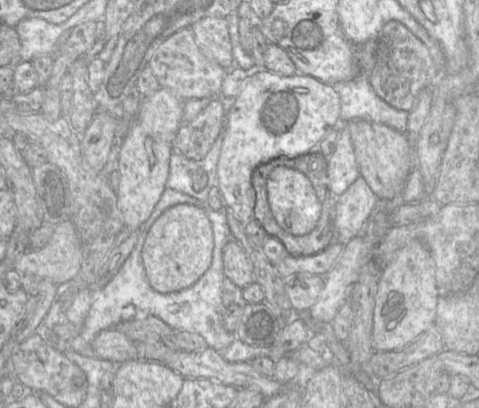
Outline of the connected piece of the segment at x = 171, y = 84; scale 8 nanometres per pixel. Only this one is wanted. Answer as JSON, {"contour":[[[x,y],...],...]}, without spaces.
{"contour":[[[190,28],[181,29],[164,40],[151,57],[148,66],[160,87],[170,90],[182,101],[210,98],[220,94],[228,72],[201,53]]]}

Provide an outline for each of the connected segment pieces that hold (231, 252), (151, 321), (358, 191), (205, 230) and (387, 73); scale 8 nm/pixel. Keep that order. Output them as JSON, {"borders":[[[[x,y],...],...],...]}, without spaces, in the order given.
{"borders":[[[[234,239],[223,247],[223,266],[225,277],[240,289],[254,282],[250,260],[242,246]]],[[[156,316],[124,321],[112,328],[118,328],[134,343],[156,342],[161,337],[175,335],[175,331]]],[[[361,175],[343,194],[336,197],[335,228],[338,230],[343,242],[358,236],[363,231],[377,203],[378,197]]],[[[177,204],[167,209],[151,226],[142,260],[148,282],[159,293],[173,293],[194,285],[212,262],[214,236],[205,210],[190,204]]],[[[396,20],[387,22],[377,40],[376,63],[369,73],[369,81],[377,95],[397,110],[410,112],[418,94],[426,87],[435,86],[440,71],[436,68],[427,47],[404,24]]]]}

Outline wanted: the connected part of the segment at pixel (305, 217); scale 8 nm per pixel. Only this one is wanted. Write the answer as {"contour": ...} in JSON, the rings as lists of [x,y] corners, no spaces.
{"contour":[[[284,166],[274,168],[267,179],[267,195],[272,215],[284,231],[302,236],[310,233],[317,225],[322,203],[318,200],[312,183],[302,172]]]}

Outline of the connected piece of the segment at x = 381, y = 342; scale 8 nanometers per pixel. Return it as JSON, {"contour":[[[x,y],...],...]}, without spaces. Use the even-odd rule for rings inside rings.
{"contour":[[[418,239],[402,247],[382,269],[375,295],[372,346],[375,352],[400,350],[435,324],[439,294],[436,265],[428,248]]]}

